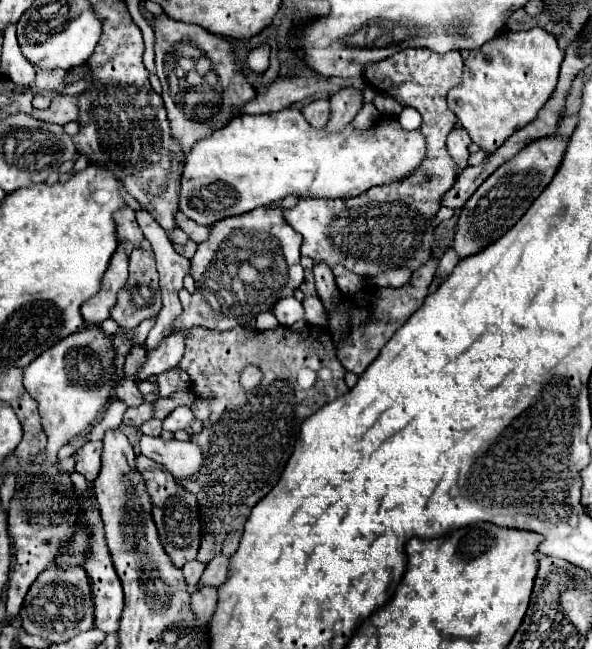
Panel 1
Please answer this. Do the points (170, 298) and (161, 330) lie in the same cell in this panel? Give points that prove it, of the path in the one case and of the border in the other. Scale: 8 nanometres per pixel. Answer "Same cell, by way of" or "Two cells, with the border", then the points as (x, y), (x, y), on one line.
Same cell, by way of (162, 320)

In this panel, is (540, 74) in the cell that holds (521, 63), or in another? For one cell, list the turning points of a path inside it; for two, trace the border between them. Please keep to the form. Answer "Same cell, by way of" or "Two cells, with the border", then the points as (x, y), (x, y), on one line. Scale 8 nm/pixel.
Same cell, by way of (535, 60)

